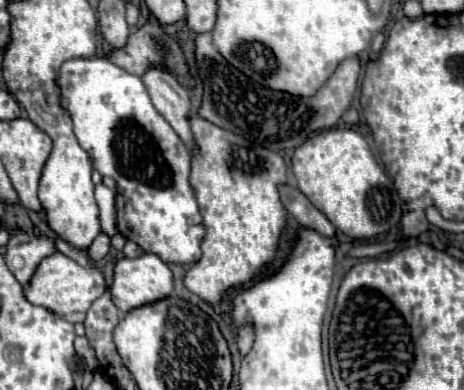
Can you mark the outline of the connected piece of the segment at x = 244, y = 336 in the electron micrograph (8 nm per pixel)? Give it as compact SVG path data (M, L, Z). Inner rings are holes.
M244 326L240 332L238 332L238 350L240 350L240 356L246 356L252 348L252 340L254 340L254 334L250 330L250 326Z

